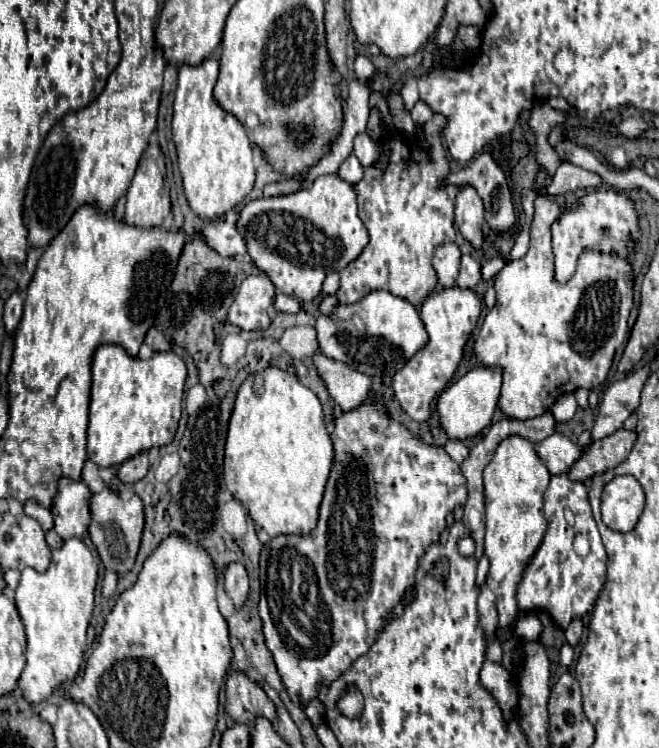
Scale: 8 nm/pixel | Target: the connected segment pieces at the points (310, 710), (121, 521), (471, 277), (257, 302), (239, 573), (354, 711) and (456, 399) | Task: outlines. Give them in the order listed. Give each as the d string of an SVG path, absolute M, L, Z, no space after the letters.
M312 700L308 706L306 706L306 716L308 716L308 720L310 720L310 724L314 726L314 728L318 728L318 716L322 716L324 714L324 706L318 702L318 700Z
M104 486L102 492L96 492L90 496L88 506L90 506L90 514L92 514L92 524L88 528L88 534L102 558L104 566L118 574L128 572L134 566L134 558L136 558L136 552L140 546L140 536L142 536L142 528L144 528L142 502L120 500L116 492L112 492L108 486Z
M464 254L462 262L460 262L460 272L456 278L456 286L458 288L474 288L480 282L480 264L470 256Z
M260 272L260 276L248 276L230 310L228 310L228 322L242 328L242 330L260 330L268 328L270 318L268 318L268 306L272 304L276 294L274 284L266 274Z
M230 564L226 568L224 590L232 598L234 608L242 608L244 600L248 598L248 574L242 564Z
M350 688L342 698L340 698L340 702L338 702L338 708L340 708L340 712L344 714L344 716L350 716L350 718L354 718L354 716L358 716L360 712L362 712L362 696L360 696L360 692L356 690L356 688Z
M476 366L462 378L454 380L440 394L436 404L438 418L446 434L456 440L466 440L470 436L480 434L486 426L490 426L490 420L498 408L500 386L502 386L502 368L490 368L490 366Z

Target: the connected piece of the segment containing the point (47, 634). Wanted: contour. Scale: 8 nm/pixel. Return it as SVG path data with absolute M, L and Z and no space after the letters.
M68 538L60 548L52 548L52 560L46 572L36 572L34 568L22 570L14 602L28 638L26 668L20 676L20 690L28 702L42 702L58 684L78 674L98 578L98 561L80 538Z

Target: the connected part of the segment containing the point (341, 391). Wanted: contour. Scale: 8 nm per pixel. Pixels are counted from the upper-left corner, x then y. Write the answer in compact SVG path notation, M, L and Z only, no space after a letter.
M318 352L314 356L314 364L316 364L320 378L324 380L332 400L344 412L356 410L360 404L364 404L372 398L370 376L364 376L336 360L328 360L322 352Z

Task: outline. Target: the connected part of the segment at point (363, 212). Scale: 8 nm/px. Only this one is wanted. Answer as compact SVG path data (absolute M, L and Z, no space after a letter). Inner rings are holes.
M370 110L366 132L378 140L382 160L366 168L364 178L354 186L358 194L360 220L366 228L370 228L370 242L362 254L340 272L338 302L352 304L372 290L388 290L418 308L434 290L438 280L432 268L432 252L438 244L454 242L456 238L454 198L458 194L458 186L438 188L440 180L448 174L448 160L440 140L442 126L444 118L440 114L434 114L432 120L424 124L426 140L432 146L428 152L422 152L412 136L384 136L378 110ZM360 286L366 290L358 290Z

